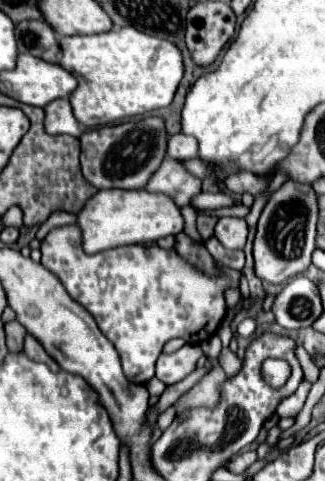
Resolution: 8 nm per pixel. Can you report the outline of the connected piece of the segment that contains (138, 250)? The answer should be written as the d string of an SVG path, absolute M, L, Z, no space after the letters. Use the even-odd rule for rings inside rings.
M75 224L53 228L41 244L41 254L43 254L41 264L53 274L57 274L69 296L79 304L83 304L93 314L99 330L117 348L127 380L135 384L145 384L155 376L155 362L167 340L183 338L185 342L195 344L197 334L197 344L201 344L207 338L211 338L217 332L223 316L227 314L225 290L239 288L241 280L241 272L231 272L231 268L223 268L223 264L217 264L219 276L209 276L199 268L195 268L185 258L181 258L175 250L163 250L157 244L155 246L131 244L103 250L97 254L85 254L83 246L79 244L79 228L75 228Z

